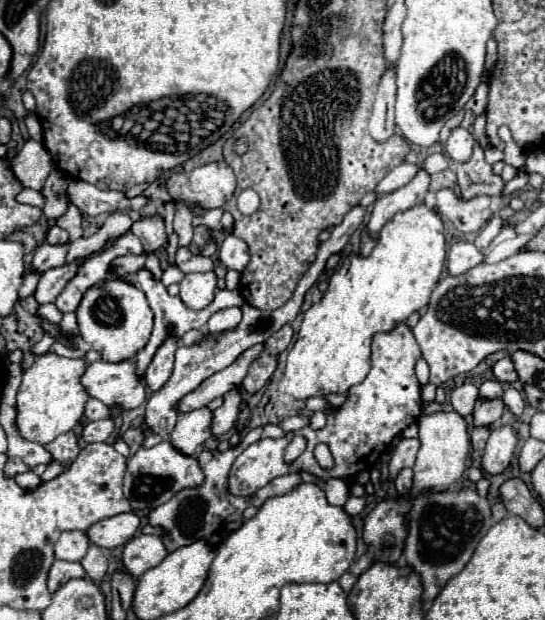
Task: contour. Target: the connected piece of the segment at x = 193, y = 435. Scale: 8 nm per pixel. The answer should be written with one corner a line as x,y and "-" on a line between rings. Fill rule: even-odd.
205,407
179,415
171,437
171,443
179,453
195,455
195,451
211,437
211,411

